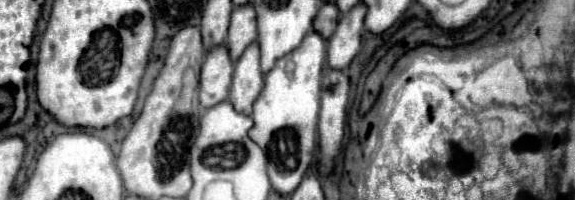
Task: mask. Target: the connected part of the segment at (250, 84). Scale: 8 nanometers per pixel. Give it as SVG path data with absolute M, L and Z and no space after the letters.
M251 42L241 58L235 62L233 84L229 92L229 102L241 114L253 112L253 102L263 90L263 72L259 66L259 44Z

